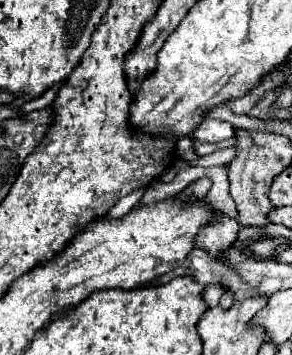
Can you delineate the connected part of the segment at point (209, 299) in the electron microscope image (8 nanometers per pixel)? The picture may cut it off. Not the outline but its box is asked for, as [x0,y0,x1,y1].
[203,284,225,308]

